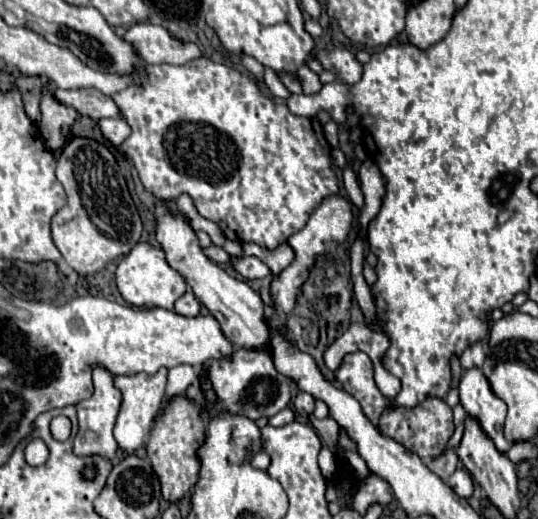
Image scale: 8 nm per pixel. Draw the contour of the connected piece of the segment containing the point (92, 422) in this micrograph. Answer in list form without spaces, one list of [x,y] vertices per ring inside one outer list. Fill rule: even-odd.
[[[103,366],[93,368],[93,396],[87,400],[81,400],[75,404],[77,416],[79,416],[79,432],[75,438],[75,454],[77,456],[89,456],[89,454],[101,454],[105,458],[115,458],[117,442],[113,438],[113,424],[121,406],[121,392],[113,386],[113,374],[105,370]]]

